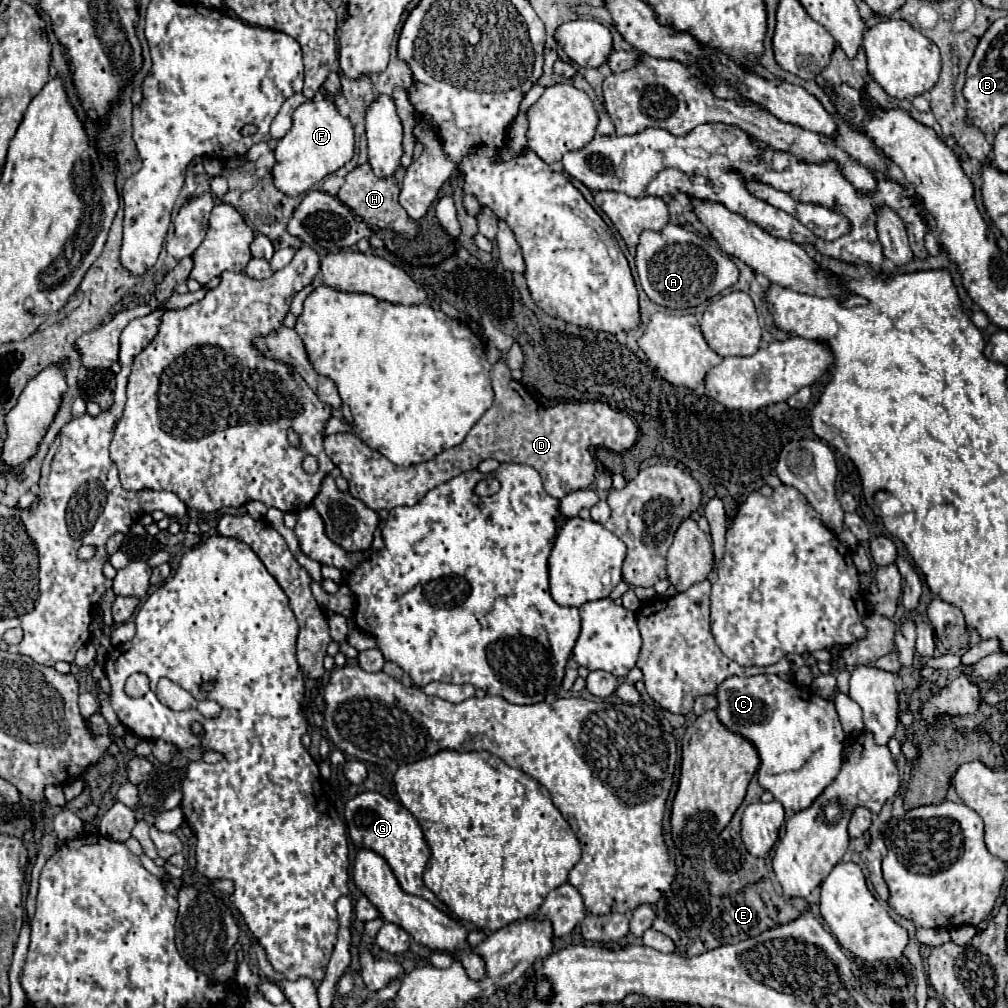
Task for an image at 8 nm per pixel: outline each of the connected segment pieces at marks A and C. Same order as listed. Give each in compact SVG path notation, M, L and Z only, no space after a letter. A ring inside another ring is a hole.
M672 223L662 231L644 231L640 235L636 269L646 295L668 309L696 307L738 281L738 267L726 253L714 247L706 237Z
M732 675L720 683L716 689L716 715L728 731L742 735L748 739L758 757L758 785L774 795L776 801L790 811L802 811L812 805L812 801L834 781L840 771L842 763L842 749L844 749L844 731L840 719L834 711L834 703L830 699L820 697L814 691L802 689L796 681L784 681L778 675L754 675L754 677L738 677Z

